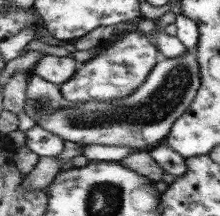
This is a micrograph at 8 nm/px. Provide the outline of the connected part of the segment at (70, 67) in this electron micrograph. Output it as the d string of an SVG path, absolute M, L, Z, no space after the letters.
M44 54L32 67L29 67L29 74L37 75L50 83L60 85L68 81L72 74L81 67L81 64L70 55L57 57Z

